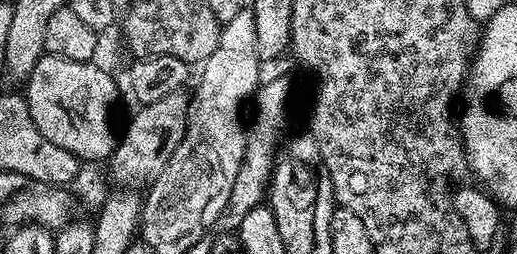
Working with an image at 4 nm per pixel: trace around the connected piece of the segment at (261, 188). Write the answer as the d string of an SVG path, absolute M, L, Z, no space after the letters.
M281 76L275 77L274 80L268 80L266 79L255 93L257 113L254 114L253 124L251 120L251 127L247 132L243 162L239 166L239 174L235 174L235 186L231 186L228 208L237 209L237 212L240 212L242 216L253 207L261 206L266 199L269 190L269 179L273 177L275 153L279 148L277 135L280 134L281 127L285 124L285 107L289 104L288 82Z

